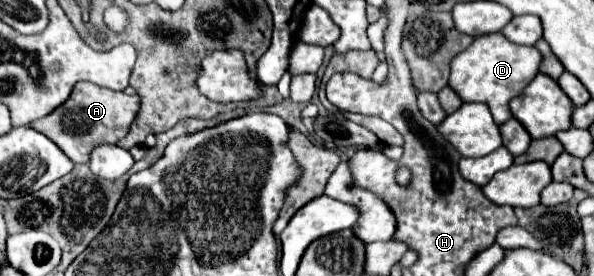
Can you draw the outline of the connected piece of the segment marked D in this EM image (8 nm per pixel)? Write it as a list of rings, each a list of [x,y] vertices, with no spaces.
[[[503,33],[481,35],[473,41],[473,45],[469,45],[469,49],[461,51],[453,59],[449,85],[463,101],[487,103],[493,119],[497,121],[497,125],[501,125],[511,119],[509,101],[531,83],[531,79],[539,73],[539,65],[541,53],[535,47],[513,45],[507,37],[503,37]]]

